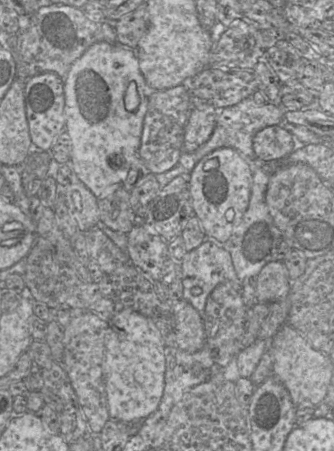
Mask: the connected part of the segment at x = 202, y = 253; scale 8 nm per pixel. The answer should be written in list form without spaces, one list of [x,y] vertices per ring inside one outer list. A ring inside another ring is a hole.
[[[207,239],[195,249],[186,252],[183,256],[180,261],[180,278],[183,282],[182,299],[189,302],[198,311],[203,321],[208,296],[216,286],[224,282],[230,282],[241,293],[242,285],[234,269],[229,251],[220,243],[213,243]],[[192,284],[196,288],[192,289]],[[190,287],[191,292],[194,293],[192,296],[190,295]]]

